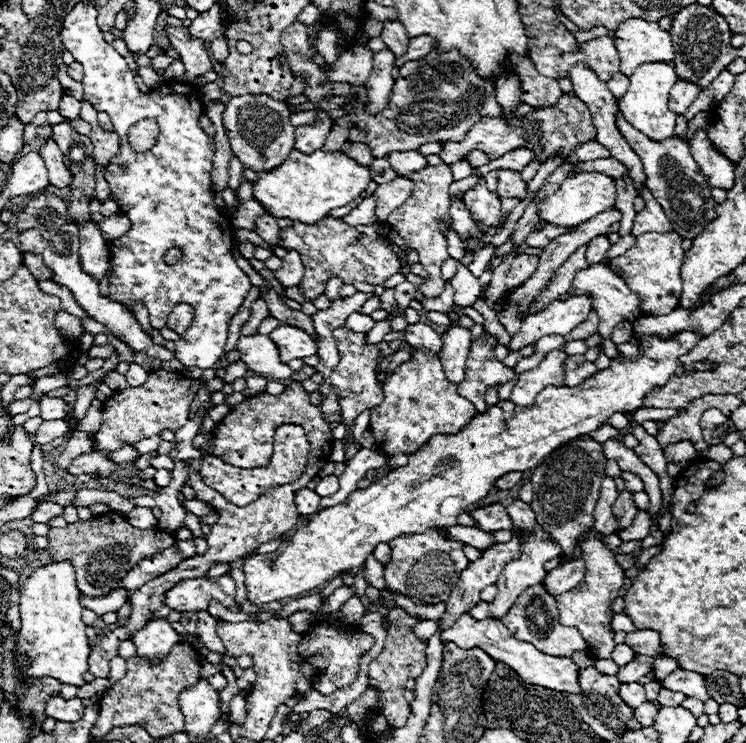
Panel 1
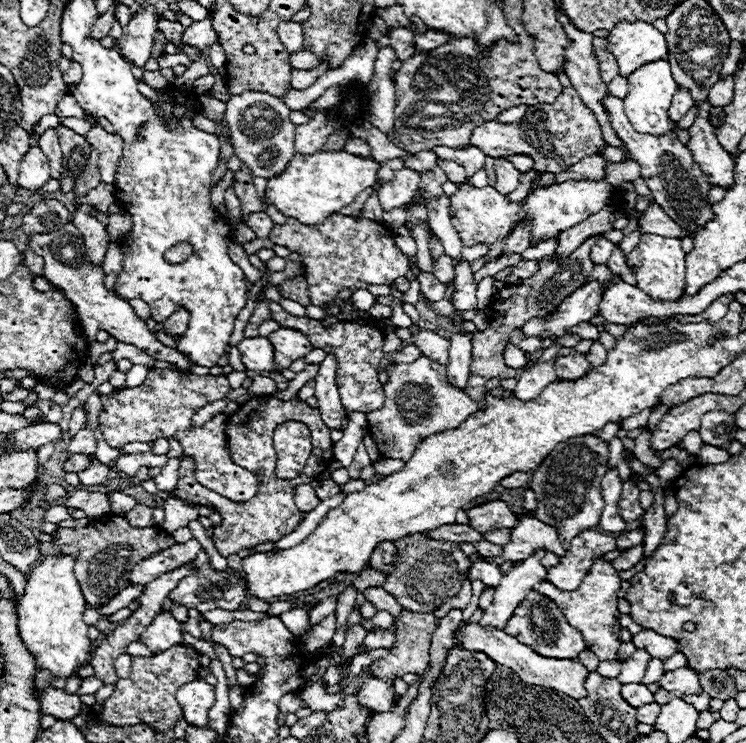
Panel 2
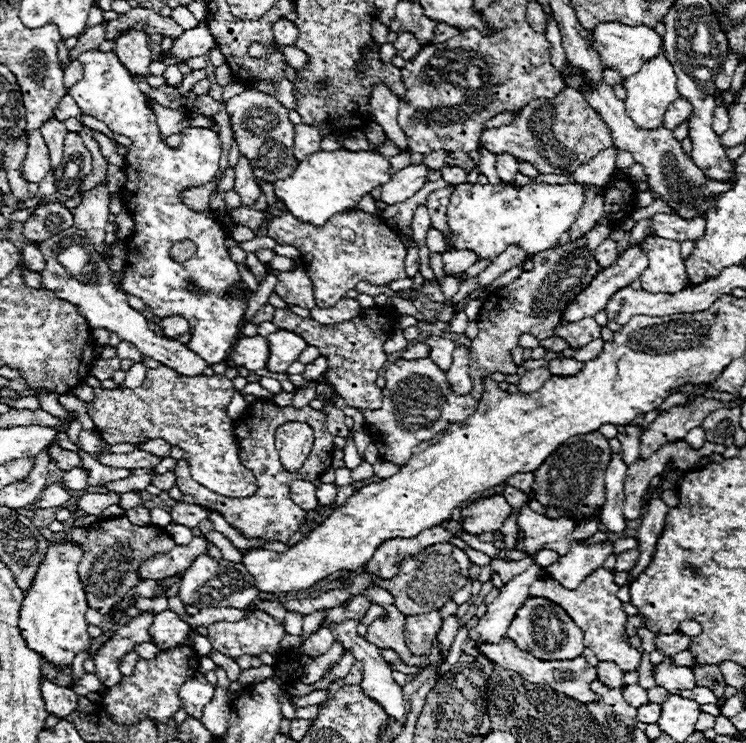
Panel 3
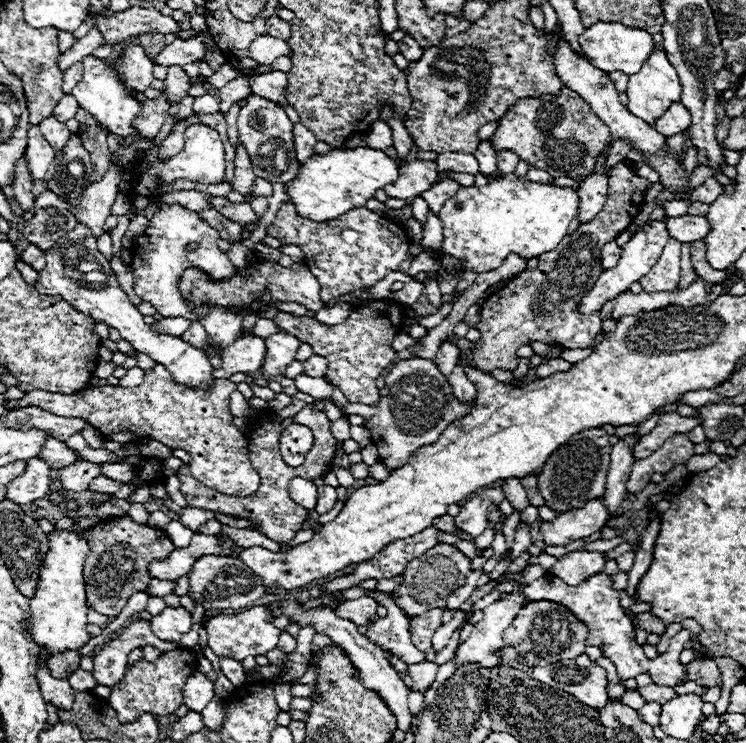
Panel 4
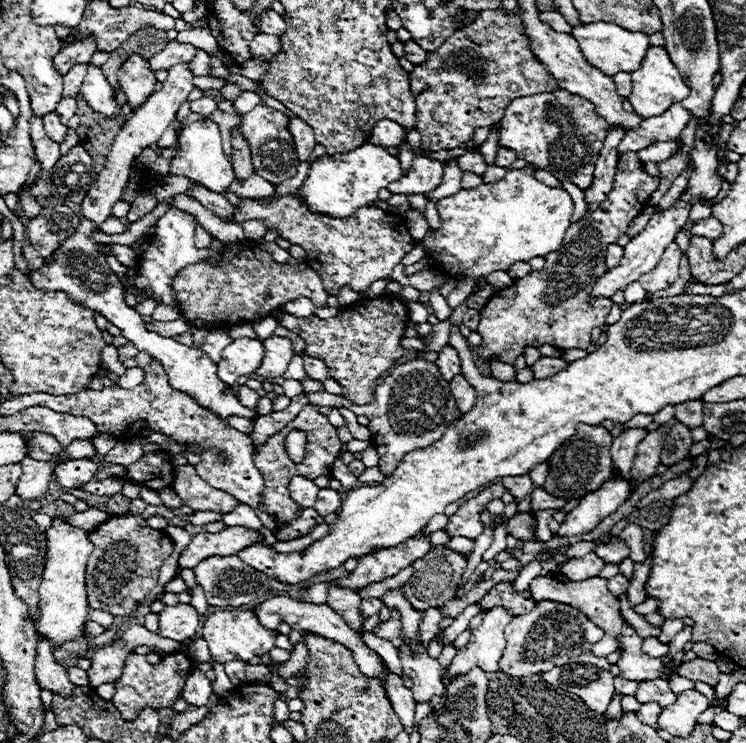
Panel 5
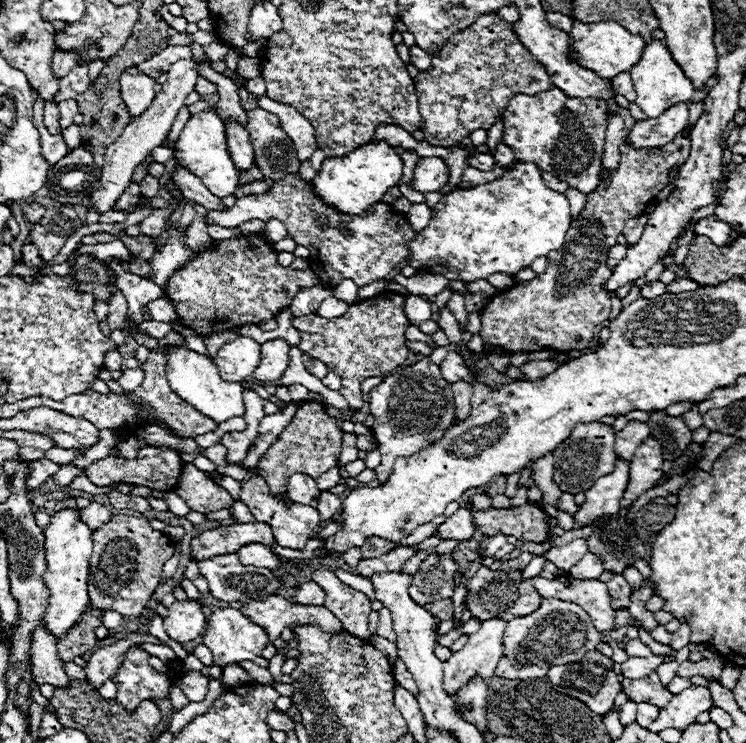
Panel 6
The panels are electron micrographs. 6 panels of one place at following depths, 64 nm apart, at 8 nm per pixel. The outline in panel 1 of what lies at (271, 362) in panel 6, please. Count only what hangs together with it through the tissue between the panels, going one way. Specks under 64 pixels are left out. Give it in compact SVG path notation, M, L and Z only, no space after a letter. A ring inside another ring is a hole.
M278 326L272 334L270 340L276 344L278 352L280 352L280 360L284 364L288 364L294 358L306 358L318 352L316 342L300 328L296 326Z

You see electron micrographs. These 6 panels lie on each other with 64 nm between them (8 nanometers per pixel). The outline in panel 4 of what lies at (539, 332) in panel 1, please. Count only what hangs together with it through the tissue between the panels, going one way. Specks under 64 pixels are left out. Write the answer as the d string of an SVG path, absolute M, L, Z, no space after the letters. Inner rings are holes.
M654 220L654 222L650 222L642 232L634 234L632 240L630 240L626 246L622 246L622 258L620 258L620 262L616 264L616 268L604 270L604 272L600 274L600 278L596 280L594 288L588 292L588 296L584 296L584 302L580 302L580 312L586 312L586 314L588 314L588 312L596 312L596 310L602 308L608 300L612 300L612 298L618 296L620 292L628 290L628 286L630 286L632 282L638 282L640 276L644 276L644 274L656 264L656 260L660 258L662 248L664 248L664 244L666 244L668 240L670 240L670 236L668 236L666 222L664 222L664 220Z

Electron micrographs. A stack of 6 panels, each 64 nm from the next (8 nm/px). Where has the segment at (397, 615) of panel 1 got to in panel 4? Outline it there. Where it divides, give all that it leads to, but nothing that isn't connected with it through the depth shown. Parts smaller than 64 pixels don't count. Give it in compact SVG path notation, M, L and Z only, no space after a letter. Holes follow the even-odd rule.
M432 608L422 616L416 616L410 620L410 636L412 642L416 644L416 648L420 648L422 652L428 652L432 648L430 638L432 634L442 626L440 618L442 618L444 610L442 608Z

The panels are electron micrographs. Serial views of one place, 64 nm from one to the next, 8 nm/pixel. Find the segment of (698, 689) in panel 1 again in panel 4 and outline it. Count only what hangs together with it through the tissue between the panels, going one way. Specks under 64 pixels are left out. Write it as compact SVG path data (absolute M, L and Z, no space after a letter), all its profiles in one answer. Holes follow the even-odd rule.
M596 574L596 576L590 576L588 580L584 580L582 584L578 586L568 586L564 580L556 578L556 576L542 576L538 580L534 580L526 590L524 590L526 598L530 602L536 602L536 600L550 600L550 602L556 602L556 604L564 604L568 610L576 612L576 616L580 616L580 620L586 620L588 628L590 628L590 634L588 634L588 646L594 646L594 644L604 644L604 656L608 656L616 670L618 670L618 678L622 680L628 680L628 678L636 678L638 674L650 674L650 678L656 682L656 684L666 684L666 686L676 686L676 682L680 680L688 680L686 678L686 672L684 672L684 666L678 662L678 656L680 652L684 650L684 642L688 642L692 638L690 630L680 630L670 648L666 650L666 658L646 658L644 652L642 652L642 646L636 642L636 630L632 626L632 620L626 616L624 608L620 606L620 600L618 600L618 592L612 588L612 578L606 576L606 574Z

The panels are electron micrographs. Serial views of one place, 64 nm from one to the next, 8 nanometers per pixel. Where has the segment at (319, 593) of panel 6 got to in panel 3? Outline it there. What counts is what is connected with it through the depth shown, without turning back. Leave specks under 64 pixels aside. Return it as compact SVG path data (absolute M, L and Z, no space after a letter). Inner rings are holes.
M426 528L420 532L420 536L414 536L412 540L386 540L378 550L376 556L368 564L364 564L364 572L372 574L376 578L390 580L400 572L400 564L406 556L416 556L424 548L438 544L438 542L448 542L452 534L444 528Z

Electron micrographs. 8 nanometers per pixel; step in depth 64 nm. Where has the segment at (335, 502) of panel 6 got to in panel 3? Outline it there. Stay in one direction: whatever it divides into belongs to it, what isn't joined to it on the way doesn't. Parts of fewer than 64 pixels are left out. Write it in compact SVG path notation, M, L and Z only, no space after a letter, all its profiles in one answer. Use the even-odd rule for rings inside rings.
M320 484L316 488L316 496L318 496L318 506L330 506L336 498L336 486L334 484Z

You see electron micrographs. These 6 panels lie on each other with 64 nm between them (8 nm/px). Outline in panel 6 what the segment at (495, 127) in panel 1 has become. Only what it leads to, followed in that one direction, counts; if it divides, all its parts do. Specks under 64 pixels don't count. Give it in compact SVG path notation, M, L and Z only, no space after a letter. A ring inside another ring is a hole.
M554 86L538 94L516 94L508 102L502 140L514 148L518 162L532 162L542 172L550 172L582 194L590 194L600 180L606 126L608 104L604 100L568 98Z

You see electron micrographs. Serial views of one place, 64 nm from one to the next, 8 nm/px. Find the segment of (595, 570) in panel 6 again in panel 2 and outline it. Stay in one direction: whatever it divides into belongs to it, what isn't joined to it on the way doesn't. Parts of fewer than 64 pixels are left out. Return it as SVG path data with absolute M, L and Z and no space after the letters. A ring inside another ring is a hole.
M594 528L584 530L570 542L568 554L562 556L556 566L548 568L546 580L560 590L576 590L592 564L614 548L616 538L600 534Z

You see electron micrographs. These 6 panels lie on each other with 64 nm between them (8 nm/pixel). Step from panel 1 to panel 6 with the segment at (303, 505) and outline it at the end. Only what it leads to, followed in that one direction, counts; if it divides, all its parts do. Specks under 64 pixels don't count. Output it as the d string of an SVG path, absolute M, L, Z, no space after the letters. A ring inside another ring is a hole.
M296 472L288 478L286 482L286 492L288 498L292 502L300 502L300 504L308 504L312 508L318 506L318 498L320 498L320 490L316 486L316 480L310 478L308 474Z

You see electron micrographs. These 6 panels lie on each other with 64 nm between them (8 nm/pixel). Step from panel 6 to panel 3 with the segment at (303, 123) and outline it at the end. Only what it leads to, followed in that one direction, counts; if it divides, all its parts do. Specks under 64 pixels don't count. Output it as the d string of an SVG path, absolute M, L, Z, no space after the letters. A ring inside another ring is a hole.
M296 124L294 126L294 156L296 160L302 160L314 152L320 150L320 132L314 126L306 126L306 124Z

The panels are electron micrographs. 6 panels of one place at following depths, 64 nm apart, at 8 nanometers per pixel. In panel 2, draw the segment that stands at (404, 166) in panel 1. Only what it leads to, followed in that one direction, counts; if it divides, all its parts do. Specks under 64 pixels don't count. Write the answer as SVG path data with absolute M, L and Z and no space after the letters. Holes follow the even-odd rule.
M418 152L418 154L414 154L414 158L404 158L404 164L406 164L406 168L424 172L424 170L432 170L436 166L436 160L438 160L438 156L434 152Z

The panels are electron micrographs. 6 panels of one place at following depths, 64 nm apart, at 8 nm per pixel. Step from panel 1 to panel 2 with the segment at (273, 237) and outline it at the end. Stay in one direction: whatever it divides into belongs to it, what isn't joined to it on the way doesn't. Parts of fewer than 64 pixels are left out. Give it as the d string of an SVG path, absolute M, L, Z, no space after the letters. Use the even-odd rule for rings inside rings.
M254 212L244 218L244 224L248 224L248 228L252 228L258 238L266 238L270 234L274 222L270 220L270 216L266 212Z

